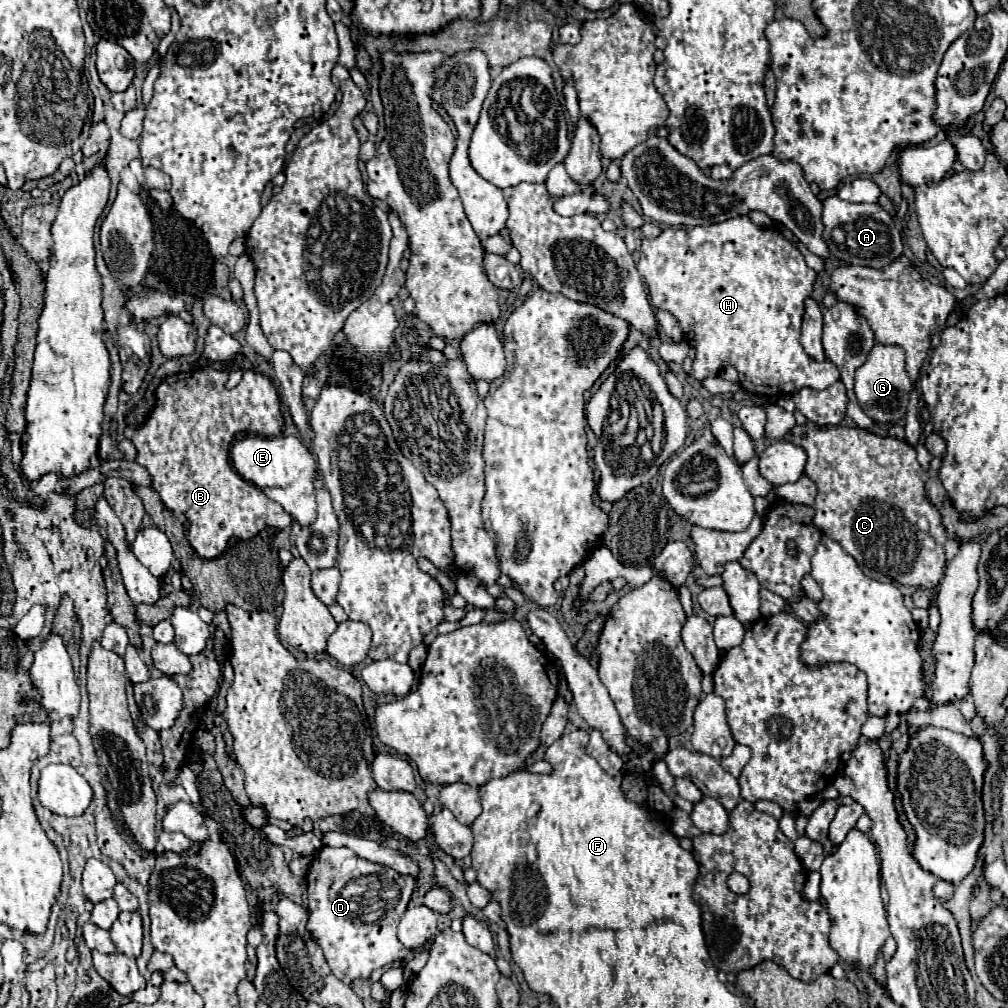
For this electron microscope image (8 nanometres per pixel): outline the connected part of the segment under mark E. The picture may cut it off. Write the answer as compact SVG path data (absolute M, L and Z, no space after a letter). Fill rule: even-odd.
M238 435L232 445L232 465L246 481L254 483L266 497L280 503L300 525L316 519L316 491L312 487L316 461L294 435L260 437L260 435Z

